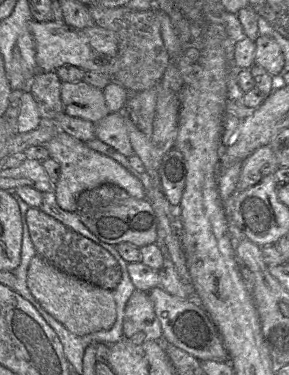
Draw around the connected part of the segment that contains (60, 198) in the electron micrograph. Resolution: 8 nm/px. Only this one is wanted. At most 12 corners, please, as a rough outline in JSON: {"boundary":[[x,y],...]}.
{"boundary":[[60,130],[48,143],[60,164],[58,205],[76,212],[86,190],[113,184],[136,199],[140,179]]}

